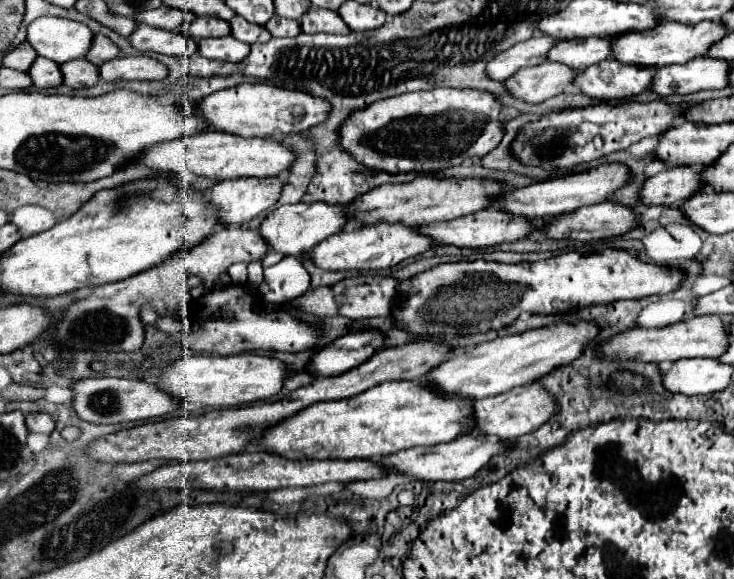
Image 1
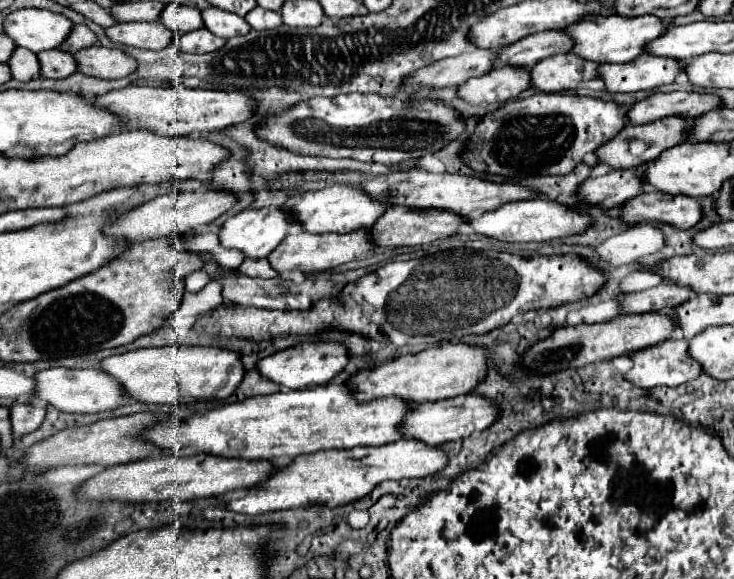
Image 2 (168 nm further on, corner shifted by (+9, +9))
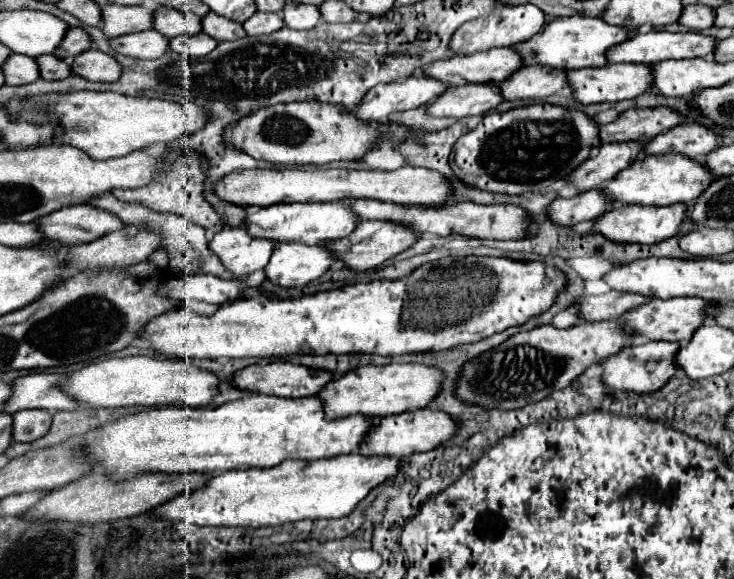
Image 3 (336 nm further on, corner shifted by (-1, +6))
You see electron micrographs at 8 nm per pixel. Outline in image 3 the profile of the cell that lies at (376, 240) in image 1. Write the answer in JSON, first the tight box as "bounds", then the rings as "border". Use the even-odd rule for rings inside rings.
{"bounds":[264,245,336,287],"border":[[[274,245],[272,257],[270,257],[268,265],[264,267],[264,273],[266,273],[266,279],[278,287],[304,287],[310,281],[324,275],[332,263],[336,263],[336,261],[332,261],[332,257],[328,257],[328,251],[322,245],[314,245],[314,247],[308,247],[308,245]]]}

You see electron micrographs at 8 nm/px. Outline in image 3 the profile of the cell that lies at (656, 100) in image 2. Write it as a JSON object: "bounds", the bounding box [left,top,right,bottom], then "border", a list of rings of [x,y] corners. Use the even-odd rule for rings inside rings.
{"bounds":[600,107,682,143],"border":[[[654,107],[654,109],[628,109],[618,115],[616,121],[600,125],[600,141],[602,143],[644,143],[648,137],[656,137],[658,133],[664,133],[682,121],[678,113],[666,107]]]}

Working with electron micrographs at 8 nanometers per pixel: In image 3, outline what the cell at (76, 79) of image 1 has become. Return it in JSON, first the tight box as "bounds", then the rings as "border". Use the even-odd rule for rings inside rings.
{"bounds":[36,55,70,81],"border":[[[42,55],[42,57],[36,57],[36,63],[38,63],[38,69],[40,69],[40,77],[46,79],[46,81],[56,81],[56,79],[64,79],[64,77],[70,77],[70,65],[68,61],[62,61],[54,55]]]}

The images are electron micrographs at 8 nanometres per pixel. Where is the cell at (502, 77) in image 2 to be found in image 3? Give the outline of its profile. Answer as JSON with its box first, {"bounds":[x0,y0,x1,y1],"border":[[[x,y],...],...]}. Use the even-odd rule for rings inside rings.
{"bounds":[426,85,500,119],"border":[[[462,85],[448,89],[434,101],[426,103],[426,113],[432,117],[464,119],[470,115],[482,115],[496,105],[500,105],[496,85]]]}

